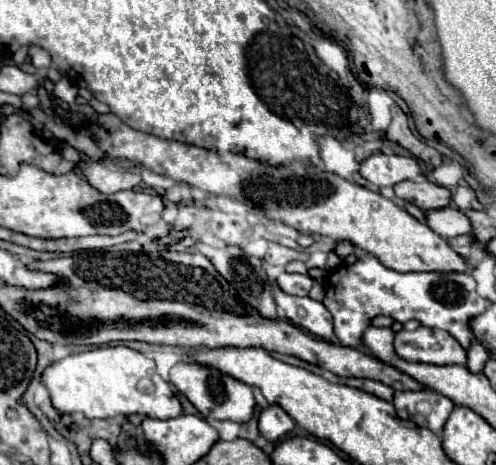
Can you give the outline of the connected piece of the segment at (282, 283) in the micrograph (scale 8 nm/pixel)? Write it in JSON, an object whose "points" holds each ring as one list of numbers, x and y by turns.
{"points":[[280,274,276,278,276,284,282,292,292,294,292,296,308,296,308,290,312,288,314,280,304,274]]}

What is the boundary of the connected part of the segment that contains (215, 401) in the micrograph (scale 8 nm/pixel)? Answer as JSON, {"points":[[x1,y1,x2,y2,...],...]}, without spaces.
{"points":[[182,360,170,370,170,384,176,386,194,404,194,408,204,418,230,420,230,422,244,424,254,416,256,400,254,400,252,388,248,384,244,384,244,382,238,382,238,380,234,380,230,376,224,376,218,370,210,370,210,368,204,368,204,366]]}

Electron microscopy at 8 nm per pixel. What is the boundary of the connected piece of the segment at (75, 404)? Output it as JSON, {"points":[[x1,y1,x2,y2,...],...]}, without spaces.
{"points":[[106,346,70,354,42,372,42,384,50,392,52,406,62,414,80,412,86,418,112,418,118,414,146,414,150,418,176,418,182,406,168,382,154,370,154,360,126,346]]}

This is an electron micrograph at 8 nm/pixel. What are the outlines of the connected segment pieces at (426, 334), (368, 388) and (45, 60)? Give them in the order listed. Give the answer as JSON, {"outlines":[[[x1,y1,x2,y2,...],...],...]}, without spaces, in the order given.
{"outlines":[[[418,326,416,330,400,330,394,338,396,356,422,364,466,364,466,350,444,330]],[[346,378,346,380,342,380,342,382,344,382,346,386,364,390,364,392,368,392,368,394,374,394,374,396,382,398,382,400,392,402,392,394,394,394,394,390,392,390,390,386,386,386,386,384,382,384,382,382,366,380,366,378]],[[30,46,28,48,30,60,38,70,46,70,50,66,50,54,46,54,46,50,42,50,40,46]]]}

